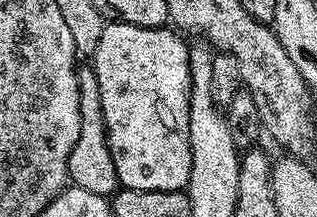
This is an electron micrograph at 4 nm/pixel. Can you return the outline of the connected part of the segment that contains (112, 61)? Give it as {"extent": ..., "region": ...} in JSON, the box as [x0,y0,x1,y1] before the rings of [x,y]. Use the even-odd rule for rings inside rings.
{"extent":[91,21,190,191],"region":[[[109,21],[103,29],[99,49],[91,56],[93,72],[99,77],[99,97],[103,97],[111,157],[122,188],[144,191],[188,188],[190,44],[180,37],[168,26],[144,27]]]}

